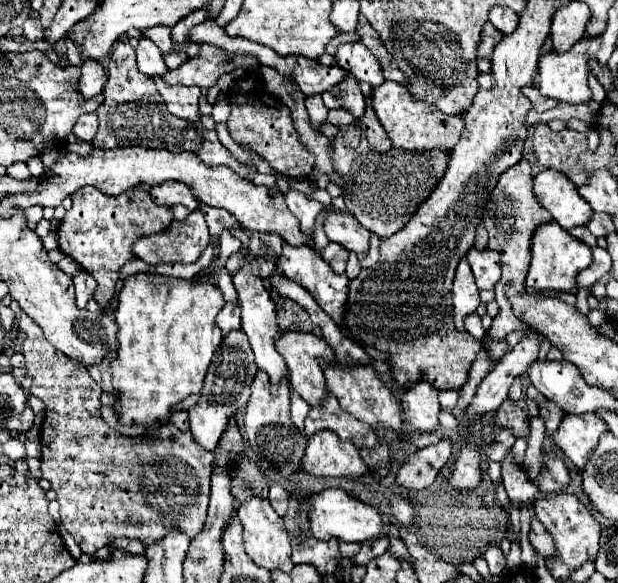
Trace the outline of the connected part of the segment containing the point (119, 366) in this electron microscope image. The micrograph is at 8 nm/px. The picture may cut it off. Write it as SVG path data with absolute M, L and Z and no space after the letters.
M136 274L126 278L116 310L118 344L120 344L118 358L112 360L110 368L112 368L112 384L116 396L116 404L112 408L118 414L118 422L124 426L142 428L142 434L130 436L132 440L142 440L142 442L156 440L156 432L164 424L170 424L170 418L178 410L178 406L188 396L198 394L202 390L214 350L222 342L222 332L216 326L214 318L224 304L226 302L218 286L210 280L190 282L182 278L164 278L152 274Z

